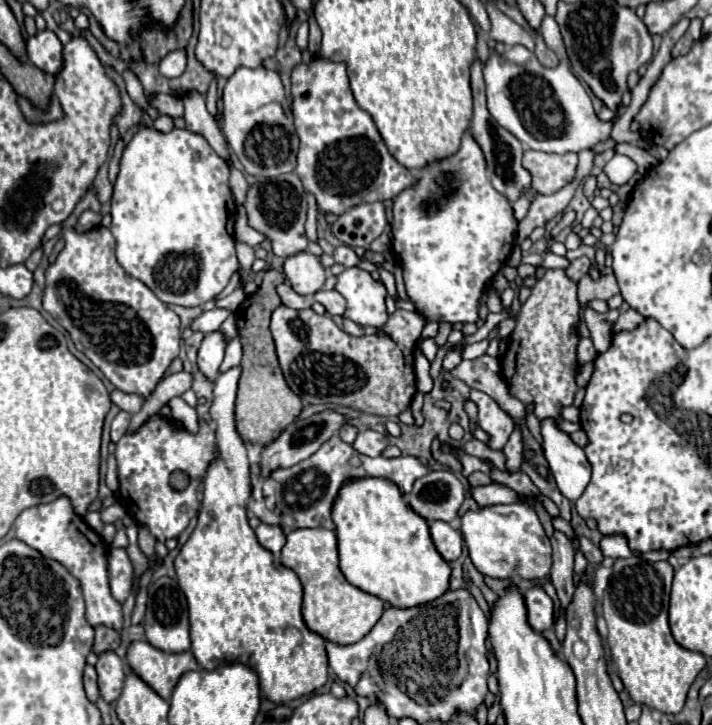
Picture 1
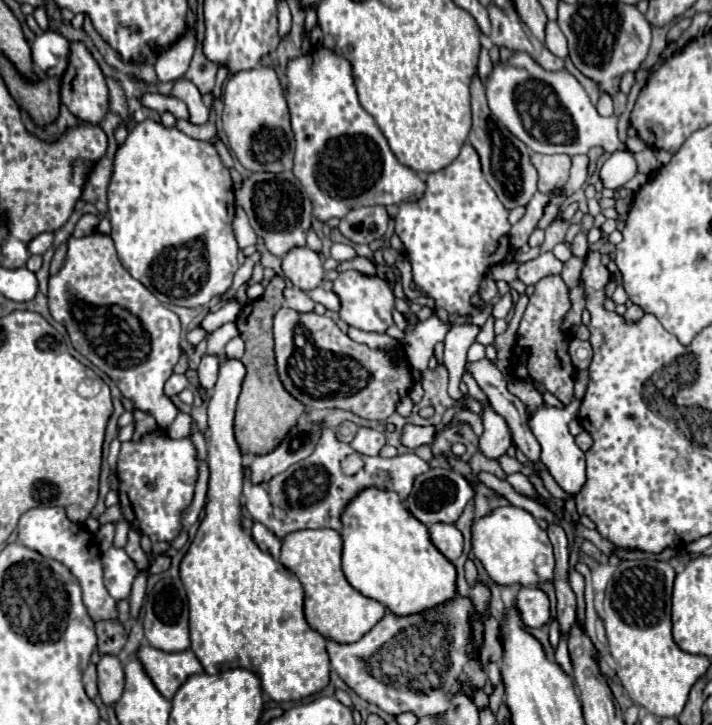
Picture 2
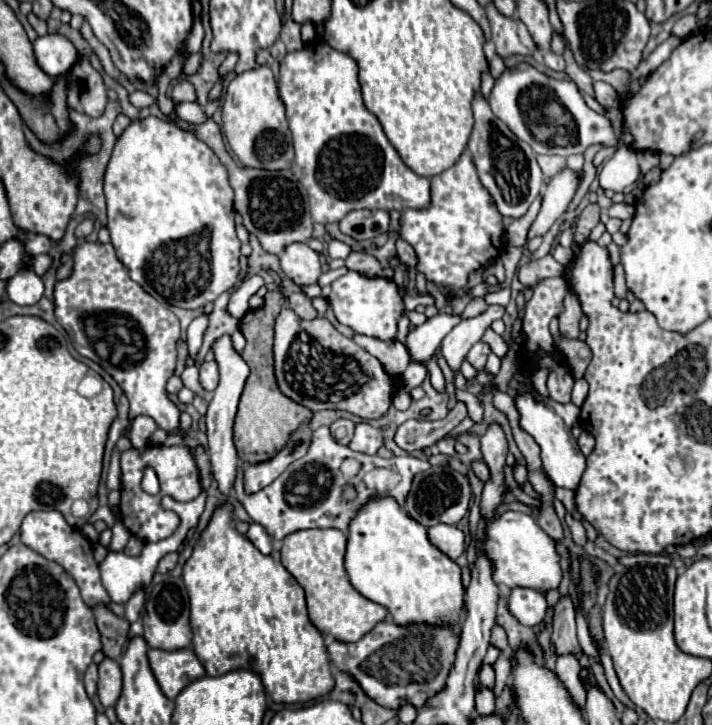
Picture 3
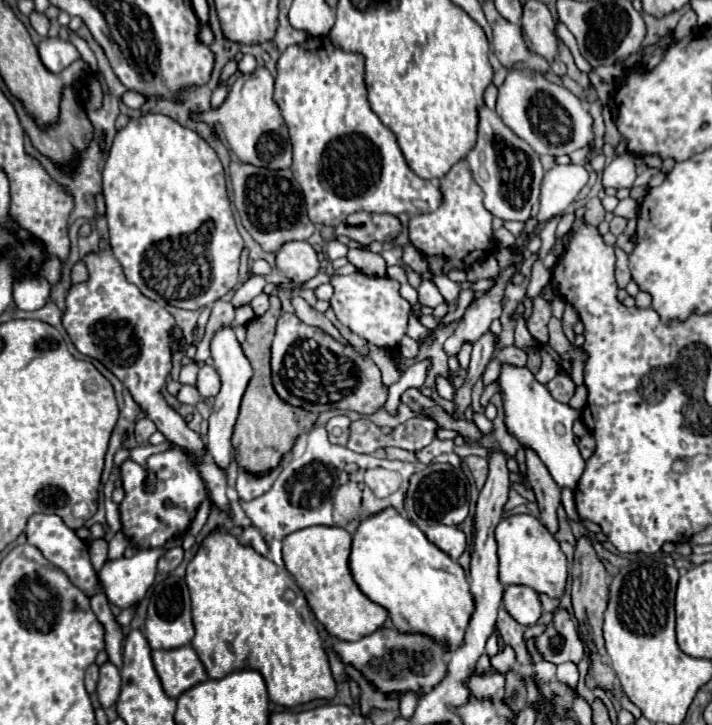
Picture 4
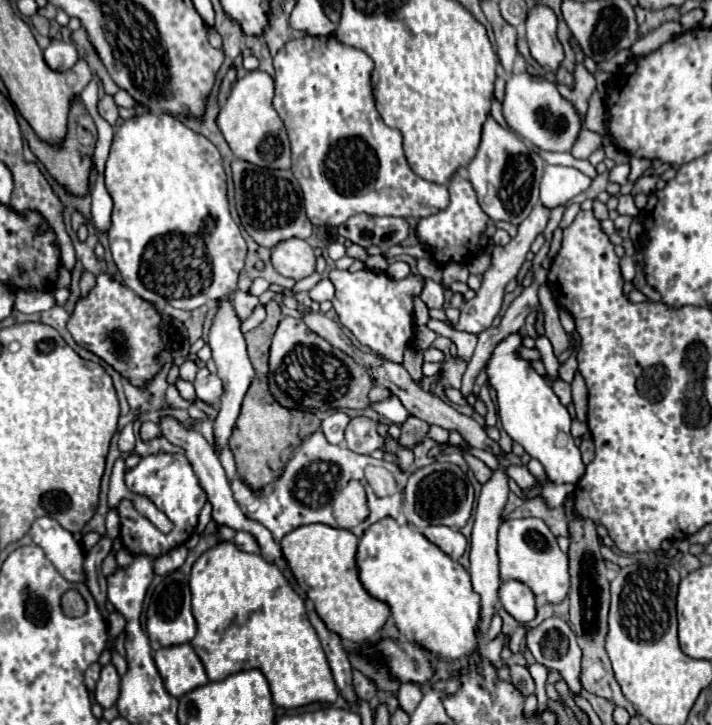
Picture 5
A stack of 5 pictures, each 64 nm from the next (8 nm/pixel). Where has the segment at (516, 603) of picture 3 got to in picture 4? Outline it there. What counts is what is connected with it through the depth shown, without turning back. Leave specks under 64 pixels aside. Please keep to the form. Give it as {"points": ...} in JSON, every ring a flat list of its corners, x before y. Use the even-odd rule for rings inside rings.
{"points":[[518,584,506,586,504,594,502,594,502,602,504,602,504,608,508,610,508,614,524,626,536,624,536,620,542,614,538,594,528,586,518,586]]}

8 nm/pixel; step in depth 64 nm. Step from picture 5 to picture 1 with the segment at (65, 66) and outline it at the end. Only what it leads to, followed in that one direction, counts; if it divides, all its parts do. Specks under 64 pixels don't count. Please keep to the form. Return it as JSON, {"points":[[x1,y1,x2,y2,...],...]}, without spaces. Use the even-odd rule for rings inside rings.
{"points":[[52,30,38,32,26,42,28,60,48,74,58,74,64,66,64,44,58,40,58,36]]}

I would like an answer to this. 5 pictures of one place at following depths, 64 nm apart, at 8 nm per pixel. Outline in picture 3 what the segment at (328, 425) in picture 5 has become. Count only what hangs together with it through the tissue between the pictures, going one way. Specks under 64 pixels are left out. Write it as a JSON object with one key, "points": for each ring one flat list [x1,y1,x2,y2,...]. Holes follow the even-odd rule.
{"points":[[340,418,340,420,330,424,330,432,338,444,348,444,352,440,352,434,354,434,354,422]]}

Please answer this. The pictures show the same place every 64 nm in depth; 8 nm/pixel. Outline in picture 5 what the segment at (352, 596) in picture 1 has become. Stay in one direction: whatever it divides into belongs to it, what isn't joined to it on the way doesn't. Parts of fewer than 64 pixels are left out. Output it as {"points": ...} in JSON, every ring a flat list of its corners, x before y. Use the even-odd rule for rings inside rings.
{"points":[[306,524,304,528,296,528,296,532,288,532,280,546,300,590,314,604,324,624,342,640,362,642,372,638,384,626,390,616,388,604,370,596,360,582,360,570,356,564,358,536,350,530,326,524]]}

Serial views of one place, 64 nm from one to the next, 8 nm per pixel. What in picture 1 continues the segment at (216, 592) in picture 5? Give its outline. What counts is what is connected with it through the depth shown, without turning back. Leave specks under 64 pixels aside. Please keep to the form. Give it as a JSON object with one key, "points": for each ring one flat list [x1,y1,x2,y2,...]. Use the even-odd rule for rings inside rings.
{"points":[[232,366,222,372,214,382,214,402,210,406,210,418,216,432,216,456,208,466,204,486,202,486,202,506,198,524,190,540,182,546,174,566,182,592,188,600,190,612,190,638,192,652,204,670,212,670,222,664,246,664,260,678,260,688,268,700,276,704,288,704,296,698,312,694,322,688,328,680,328,656,324,648,324,638,312,630,302,620,302,584,298,576,274,560,274,556,264,550,254,530,246,520,246,500,250,496,250,468,246,458,244,442,240,440,234,426,234,400,238,390,242,368]]}

